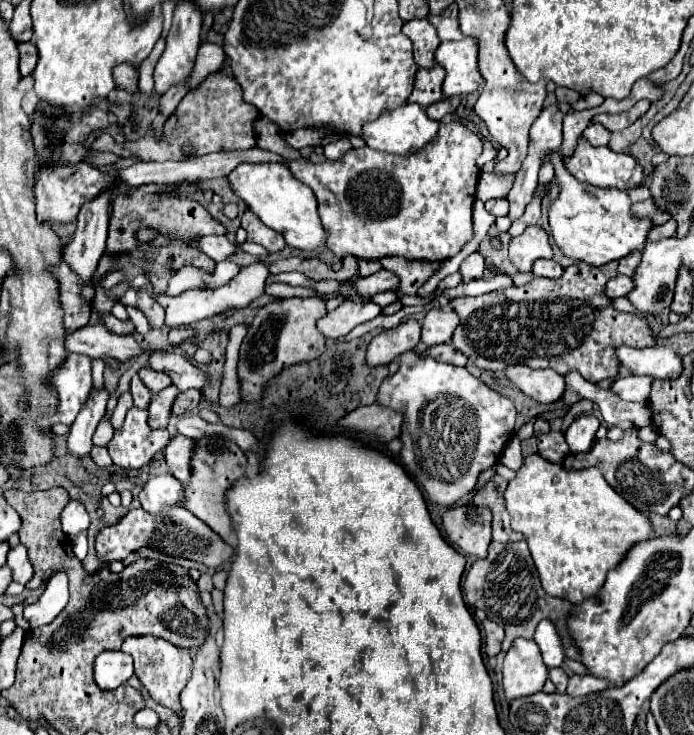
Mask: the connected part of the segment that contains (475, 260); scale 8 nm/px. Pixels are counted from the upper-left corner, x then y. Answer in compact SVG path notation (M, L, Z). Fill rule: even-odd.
M473 252L463 264L461 264L461 276L463 282L471 282L471 280L479 280L483 278L483 270L485 270L485 258L479 252Z

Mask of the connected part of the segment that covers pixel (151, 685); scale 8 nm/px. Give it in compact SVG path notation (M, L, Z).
M129 636L129 640L123 640L121 650L133 656L135 676L145 686L149 696L157 704L167 706L167 708L175 710L177 714L181 714L179 694L181 694L181 690L187 686L187 682L191 678L191 668L193 668L191 652L183 650L183 648L177 648L171 642L167 642L163 638L155 638L155 636Z

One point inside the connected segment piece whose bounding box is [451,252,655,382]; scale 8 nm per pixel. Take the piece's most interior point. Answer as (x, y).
(568, 324)

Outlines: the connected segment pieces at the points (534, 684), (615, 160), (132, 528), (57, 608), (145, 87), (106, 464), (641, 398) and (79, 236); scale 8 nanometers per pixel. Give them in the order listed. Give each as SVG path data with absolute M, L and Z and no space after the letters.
M517 638L511 644L511 648L505 656L505 662L503 662L503 690L505 690L507 700L515 700L515 698L539 692L543 688L545 680L547 680L547 666L541 660L541 652L539 652L535 640Z
M583 136L573 156L565 156L563 164L579 182L589 182L593 186L629 190L643 182L643 170L629 154L613 152L609 146L595 148Z
M143 508L129 510L121 522L115 526L103 528L97 534L95 549L102 562L113 562L113 560L125 560L131 550L139 550L145 544L153 548L161 548L171 556L183 556L197 562L203 562L205 566L217 568L223 562L227 562L233 556L233 548L217 536L207 524L203 524L195 514L191 514L187 508L171 508L163 514L147 514Z
M53 576L41 598L23 610L23 618L29 622L31 628L45 626L55 620L55 616L65 608L69 600L69 588L67 588L67 576Z
M161 38L155 44L149 58L139 66L139 94L145 94L145 96L153 94L153 70L155 70L155 64L157 64L159 56L163 54L163 50L165 50L165 40Z
M93 446L90 457L101 468L109 468L113 464L106 447Z
M627 376L627 378L617 378L609 390L627 402L647 402L651 382L653 378L649 376Z
M113 184L113 188L105 188L105 192L101 192L101 196L95 196L93 200L89 200L89 204L81 206L81 212L77 216L75 236L73 236L71 244L65 246L65 252L63 252L63 262L67 262L87 282L87 288L83 288L81 296L89 302L93 300L93 294L95 294L95 288L89 282L93 278L93 272L97 268L101 254L105 252L105 240L107 240L107 232L109 232L109 206L111 206L113 190L115 190L115 184Z

